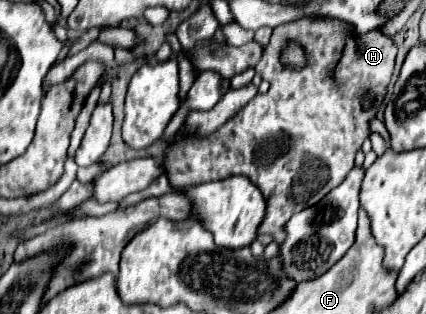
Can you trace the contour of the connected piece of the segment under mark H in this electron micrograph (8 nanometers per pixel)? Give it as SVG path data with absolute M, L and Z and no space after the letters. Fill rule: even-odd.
M298 20L274 28L268 48L264 50L255 71L270 82L266 94L256 94L246 106L240 108L226 124L208 136L176 136L164 150L164 164L168 170L170 184L176 190L186 190L202 182L210 182L242 174L258 186L266 198L268 214L260 226L260 232L272 234L278 244L286 238L286 222L302 208L318 204L326 194L336 188L354 166L356 152L362 142L370 136L370 120L378 114L384 104L386 90L394 72L396 44L382 30L372 30L358 36L352 24L338 20ZM298 42L306 52L306 66L294 70L280 62L280 52L290 44Z

